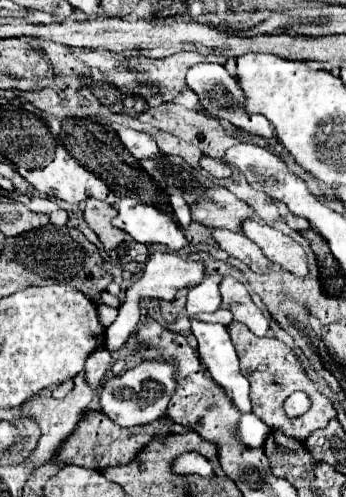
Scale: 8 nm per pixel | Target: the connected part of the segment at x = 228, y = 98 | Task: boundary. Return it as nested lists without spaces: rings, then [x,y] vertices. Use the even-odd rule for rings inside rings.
[[[196,64],[192,68],[188,68],[186,72],[186,84],[198,94],[200,104],[204,106],[204,110],[214,116],[214,118],[224,118],[230,124],[234,124],[240,130],[246,130],[252,136],[260,136],[260,138],[274,138],[274,130],[272,124],[262,116],[262,114],[250,114],[246,110],[246,96],[242,92],[242,88],[238,86],[236,78],[232,78],[220,64]]]

